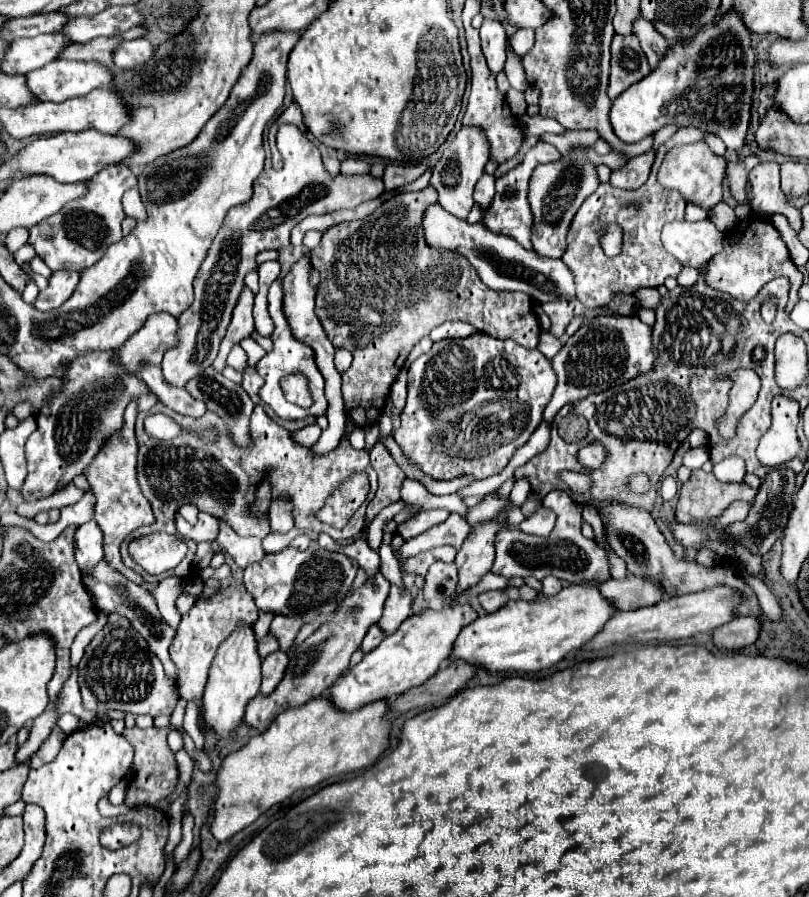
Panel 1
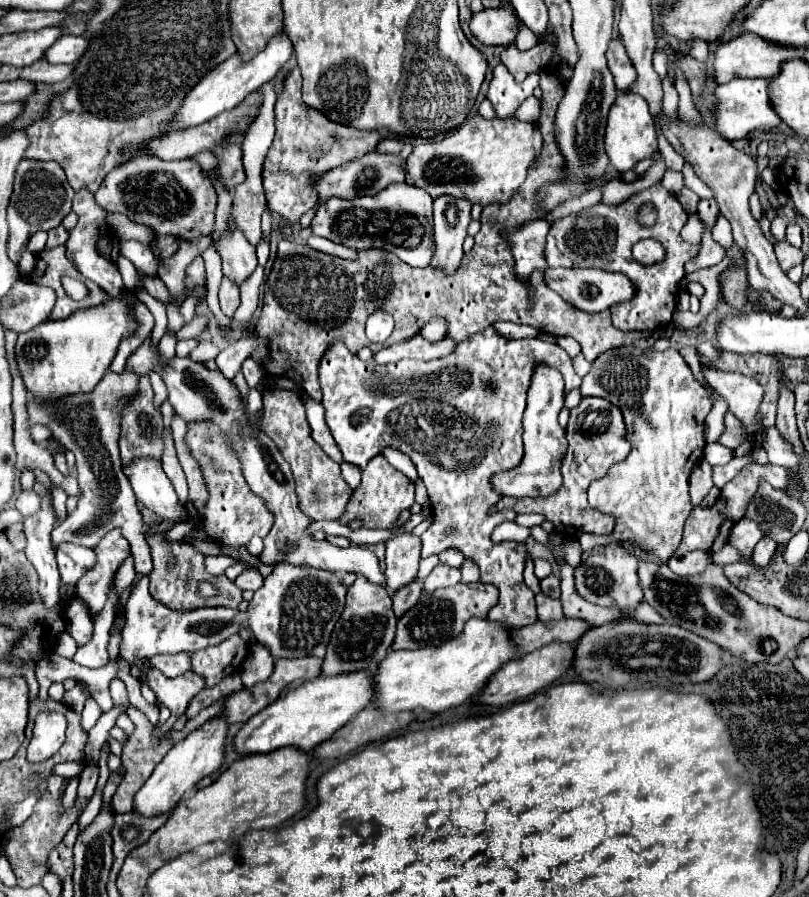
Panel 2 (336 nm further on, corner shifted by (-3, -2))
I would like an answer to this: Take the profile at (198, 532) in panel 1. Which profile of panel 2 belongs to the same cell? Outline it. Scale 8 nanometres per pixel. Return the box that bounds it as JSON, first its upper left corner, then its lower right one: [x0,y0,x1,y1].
[124,460,188,522]

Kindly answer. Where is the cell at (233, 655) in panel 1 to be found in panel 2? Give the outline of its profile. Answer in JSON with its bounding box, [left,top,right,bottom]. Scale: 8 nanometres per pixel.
[134,716,228,816]

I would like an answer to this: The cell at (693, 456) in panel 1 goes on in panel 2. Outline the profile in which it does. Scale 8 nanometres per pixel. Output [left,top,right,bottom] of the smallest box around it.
[704,442,732,466]

